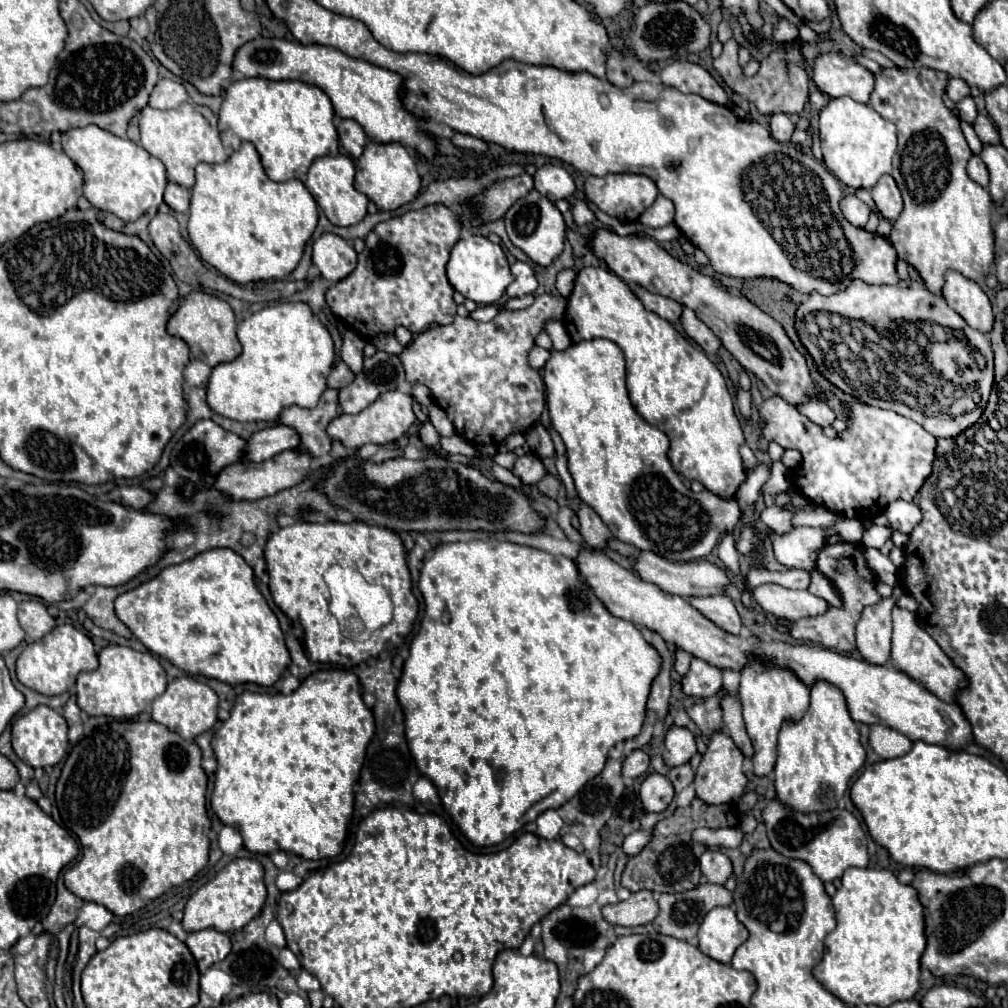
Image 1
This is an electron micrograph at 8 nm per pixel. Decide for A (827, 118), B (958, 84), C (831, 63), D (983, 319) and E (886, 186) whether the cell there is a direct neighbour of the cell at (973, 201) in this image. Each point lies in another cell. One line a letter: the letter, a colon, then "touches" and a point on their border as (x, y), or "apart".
A: touches (896, 131)
B: touches (946, 84)
C: touches (872, 89)
D: touches (959, 273)
E: touches (900, 194)

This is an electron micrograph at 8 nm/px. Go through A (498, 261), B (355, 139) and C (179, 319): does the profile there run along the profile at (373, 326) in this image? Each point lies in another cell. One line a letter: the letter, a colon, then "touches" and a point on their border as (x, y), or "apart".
A: touches (447, 264)
B: apart
C: apart

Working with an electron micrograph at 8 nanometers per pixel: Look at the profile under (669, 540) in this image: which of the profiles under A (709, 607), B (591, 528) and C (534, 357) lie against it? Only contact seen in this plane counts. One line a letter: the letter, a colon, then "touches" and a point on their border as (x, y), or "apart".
A: apart
B: touches (599, 517)
C: touches (547, 360)

